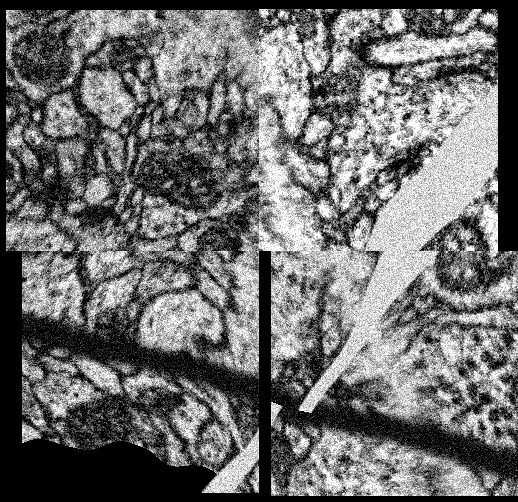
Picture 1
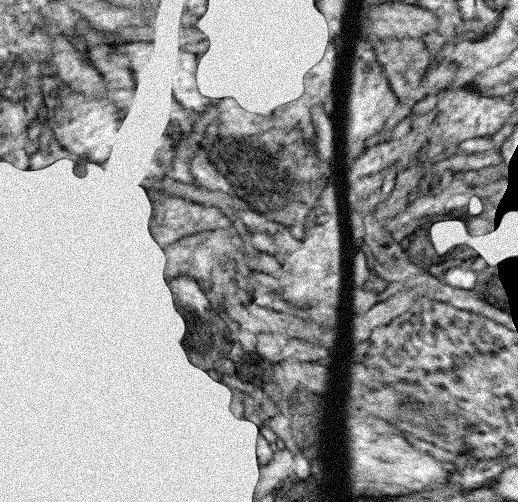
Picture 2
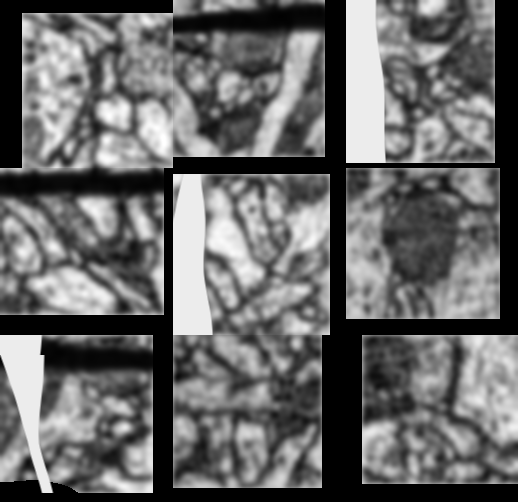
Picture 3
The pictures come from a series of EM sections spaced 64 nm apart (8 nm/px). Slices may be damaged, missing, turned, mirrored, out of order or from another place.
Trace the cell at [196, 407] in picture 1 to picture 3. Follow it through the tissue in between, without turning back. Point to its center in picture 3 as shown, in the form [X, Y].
[227, 85]

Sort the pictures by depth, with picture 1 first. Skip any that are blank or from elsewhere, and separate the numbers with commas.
1, 2, 3

